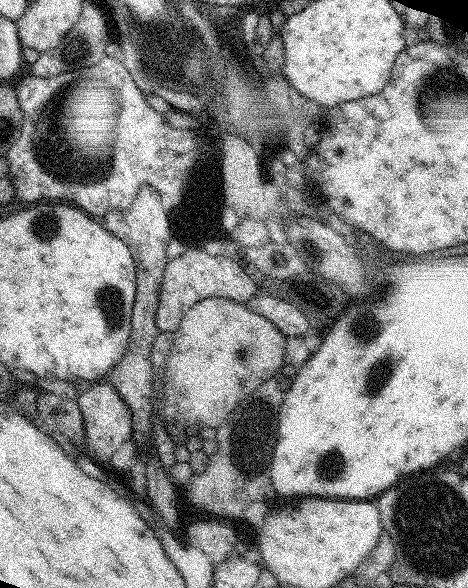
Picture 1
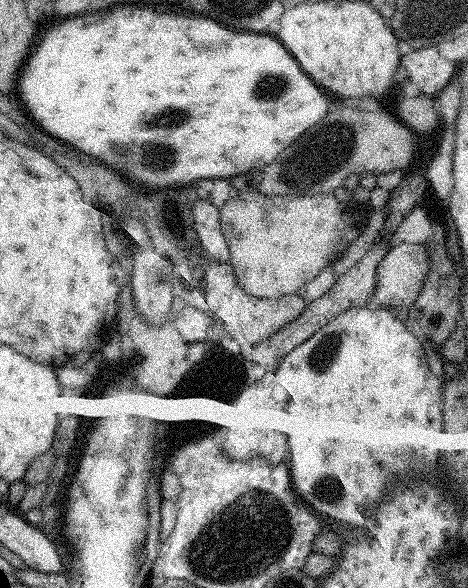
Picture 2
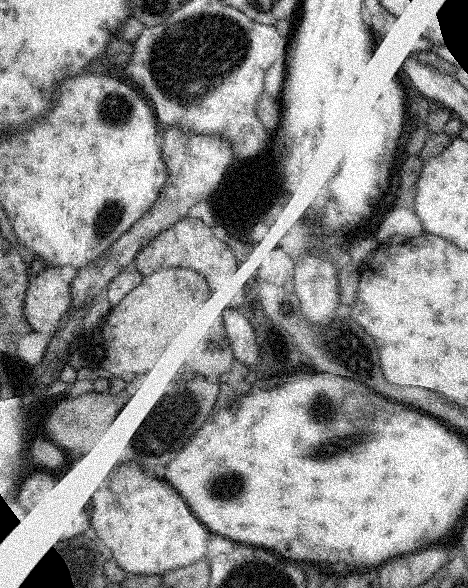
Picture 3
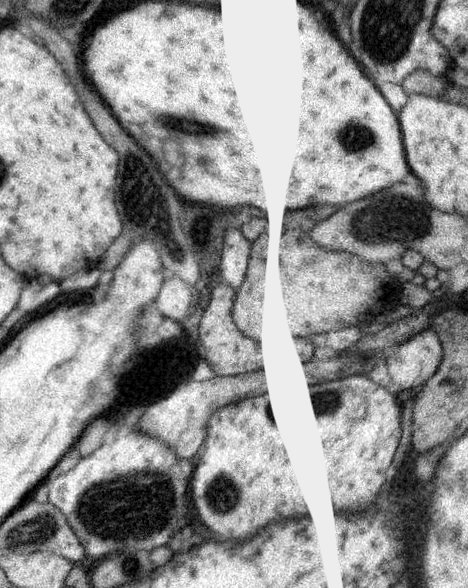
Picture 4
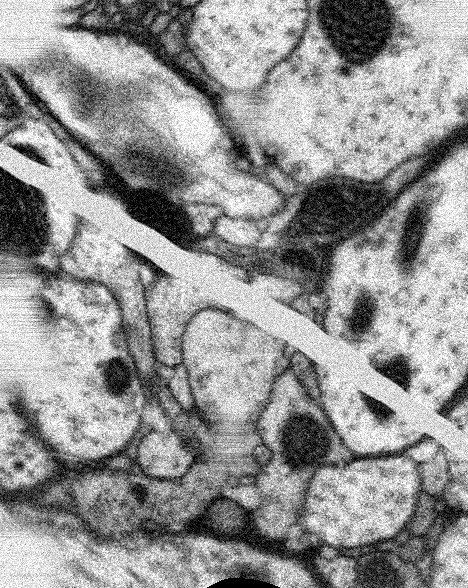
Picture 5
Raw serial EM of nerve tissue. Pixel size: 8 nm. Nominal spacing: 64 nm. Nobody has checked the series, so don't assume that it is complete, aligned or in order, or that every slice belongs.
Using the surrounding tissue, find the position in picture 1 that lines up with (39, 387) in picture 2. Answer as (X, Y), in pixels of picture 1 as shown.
(319, 89)

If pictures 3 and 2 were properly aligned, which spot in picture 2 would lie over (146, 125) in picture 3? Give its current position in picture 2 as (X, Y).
(299, 473)

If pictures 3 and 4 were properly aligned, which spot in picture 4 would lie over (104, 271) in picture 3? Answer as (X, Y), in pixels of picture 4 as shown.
(347, 360)

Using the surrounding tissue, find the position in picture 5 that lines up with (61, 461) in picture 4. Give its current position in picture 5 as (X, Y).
(71, 129)

